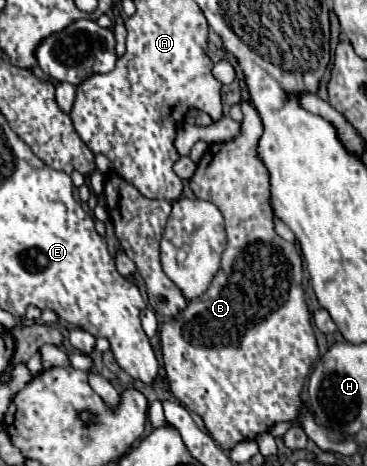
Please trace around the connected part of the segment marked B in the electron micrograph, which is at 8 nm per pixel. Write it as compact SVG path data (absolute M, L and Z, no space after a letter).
M242 101L242 111L244 111L244 121L242 121L242 135L232 139L232 141L226 141L226 143L216 143L216 145L210 145L204 153L204 157L200 159L198 163L198 169L194 173L194 177L190 179L190 189L194 191L194 195L202 201L210 201L214 203L220 213L224 215L224 221L226 221L226 237L228 237L228 245L222 253L222 267L220 271L216 273L212 285L208 287L208 291L194 299L194 301L188 301L186 309L182 313L178 313L174 319L166 321L160 329L160 341L162 341L162 359L164 359L164 369L166 369L166 381L168 381L168 387L170 387L170 393L184 405L188 407L190 411L196 411L210 437L222 447L222 449L232 449L234 445L242 443L242 441L252 441L256 439L256 435L260 433L266 433L272 429L274 423L278 421L292 421L296 419L298 415L298 409L300 409L300 395L302 395L302 385L304 385L304 379L306 375L310 373L312 369L312 363L318 359L318 345L316 345L316 337L314 337L314 329L312 329L312 317L310 317L310 311L306 307L306 301L304 301L304 289L302 289L302 257L296 249L294 243L288 243L284 241L282 237L276 235L274 231L274 223L272 223L272 207L270 207L270 177L268 177L268 169L266 165L260 161L260 157L256 157L256 145L260 141L260 133L262 133L262 121L256 113L256 109L248 103L248 101Z

